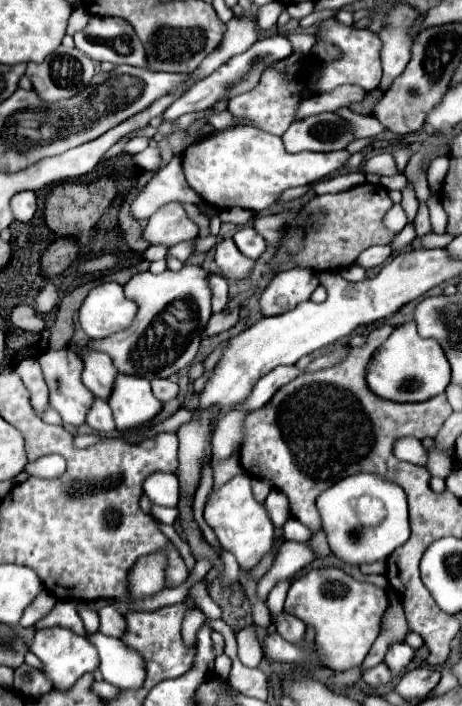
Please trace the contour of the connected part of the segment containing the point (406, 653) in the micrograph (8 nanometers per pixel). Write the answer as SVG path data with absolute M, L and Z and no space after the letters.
M394 642L394 646L390 646L390 650L386 652L386 660L384 662L390 666L392 674L396 676L406 668L408 660L412 660L412 658L414 658L414 650L408 644Z

